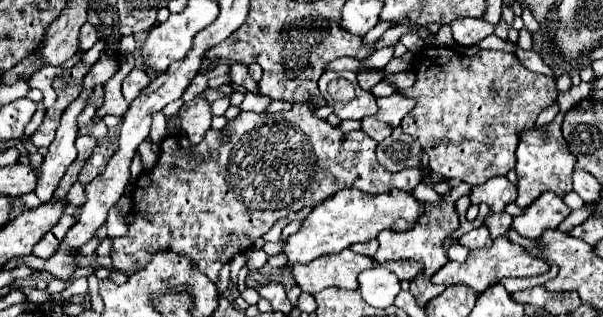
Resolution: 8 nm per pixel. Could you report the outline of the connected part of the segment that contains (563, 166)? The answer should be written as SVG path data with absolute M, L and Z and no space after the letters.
M559 112L557 118L545 126L545 128L533 128L533 130L521 130L519 134L519 146L517 146L517 190L519 196L515 200L515 204L519 208L527 208L537 196L541 196L543 192L555 192L557 196L563 196L571 190L571 174L573 174L573 166L575 166L575 156L569 152L565 138L561 136L561 122L563 122L563 114Z

